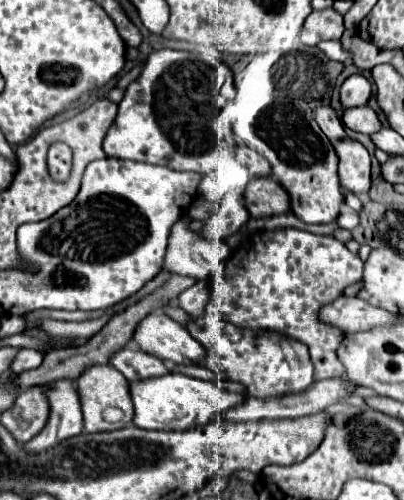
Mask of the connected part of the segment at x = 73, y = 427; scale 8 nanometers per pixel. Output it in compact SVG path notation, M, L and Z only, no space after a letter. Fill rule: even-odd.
M60 379L48 389L50 399L50 419L46 423L46 431L38 433L32 441L24 445L26 453L42 453L68 437L74 437L82 431L82 409L80 397L74 391L70 379Z

